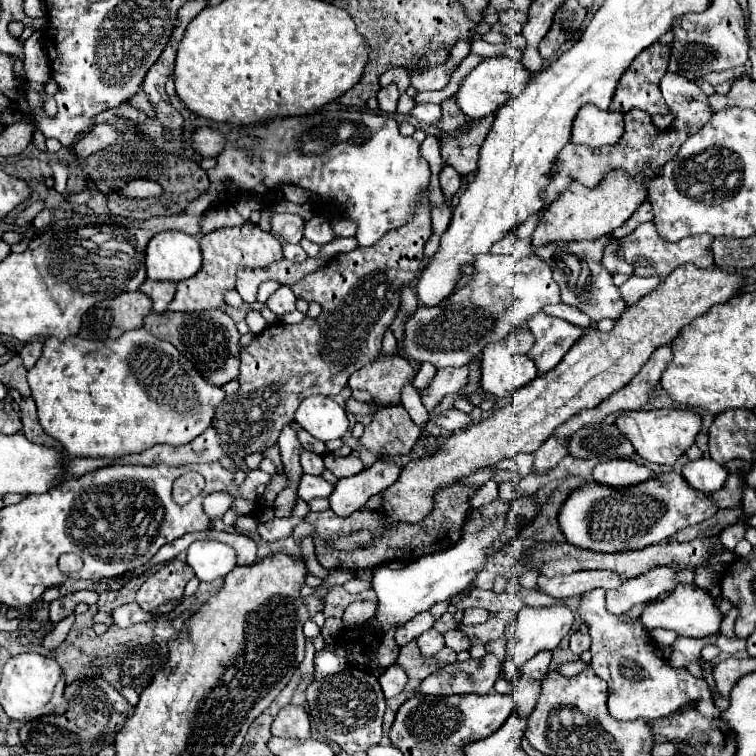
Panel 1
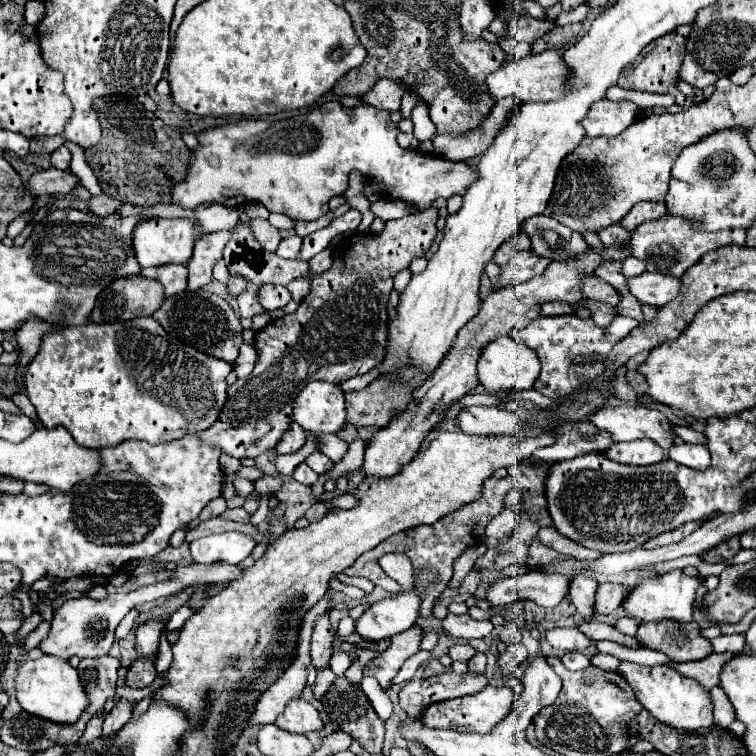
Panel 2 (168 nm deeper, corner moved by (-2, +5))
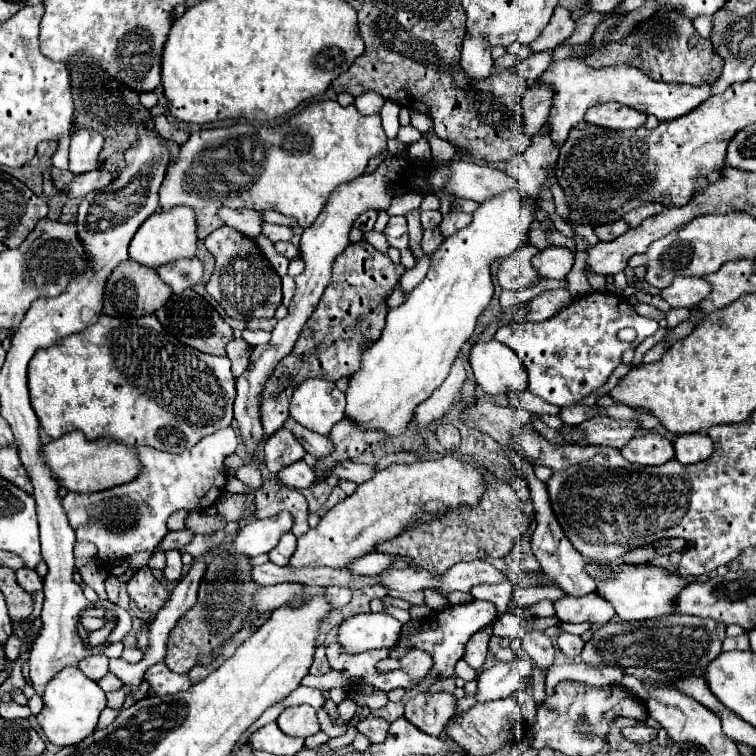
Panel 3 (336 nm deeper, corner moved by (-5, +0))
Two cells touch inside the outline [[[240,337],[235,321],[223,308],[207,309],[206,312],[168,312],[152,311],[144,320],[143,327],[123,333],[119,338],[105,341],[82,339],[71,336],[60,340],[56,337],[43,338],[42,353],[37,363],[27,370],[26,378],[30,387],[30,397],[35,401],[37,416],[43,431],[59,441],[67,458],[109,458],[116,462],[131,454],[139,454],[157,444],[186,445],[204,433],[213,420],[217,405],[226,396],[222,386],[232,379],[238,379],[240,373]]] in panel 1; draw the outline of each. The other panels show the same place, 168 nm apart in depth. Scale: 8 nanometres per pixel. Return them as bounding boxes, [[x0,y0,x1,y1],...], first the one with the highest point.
[[143,308,241,387],[26,327,226,462]]

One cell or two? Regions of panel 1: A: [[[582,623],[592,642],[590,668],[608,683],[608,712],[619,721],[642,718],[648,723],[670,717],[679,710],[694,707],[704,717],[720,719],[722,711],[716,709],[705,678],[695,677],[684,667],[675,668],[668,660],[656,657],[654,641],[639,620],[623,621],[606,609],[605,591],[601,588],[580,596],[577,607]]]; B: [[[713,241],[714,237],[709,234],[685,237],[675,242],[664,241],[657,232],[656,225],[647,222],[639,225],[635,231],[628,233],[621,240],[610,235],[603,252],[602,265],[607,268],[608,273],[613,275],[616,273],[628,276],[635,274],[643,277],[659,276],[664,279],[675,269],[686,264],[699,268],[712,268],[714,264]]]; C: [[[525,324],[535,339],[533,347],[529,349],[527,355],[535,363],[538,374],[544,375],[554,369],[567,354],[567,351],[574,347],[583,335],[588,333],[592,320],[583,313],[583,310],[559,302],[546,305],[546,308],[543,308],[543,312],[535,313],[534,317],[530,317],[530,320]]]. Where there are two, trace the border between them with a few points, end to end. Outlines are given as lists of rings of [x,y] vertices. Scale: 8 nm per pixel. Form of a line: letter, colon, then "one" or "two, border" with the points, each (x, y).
A: one
B: two, border (620, 240), (618, 252), (631, 265), (634, 273)
C: two, border (543, 312), (563, 318), (573, 324), (588, 327)

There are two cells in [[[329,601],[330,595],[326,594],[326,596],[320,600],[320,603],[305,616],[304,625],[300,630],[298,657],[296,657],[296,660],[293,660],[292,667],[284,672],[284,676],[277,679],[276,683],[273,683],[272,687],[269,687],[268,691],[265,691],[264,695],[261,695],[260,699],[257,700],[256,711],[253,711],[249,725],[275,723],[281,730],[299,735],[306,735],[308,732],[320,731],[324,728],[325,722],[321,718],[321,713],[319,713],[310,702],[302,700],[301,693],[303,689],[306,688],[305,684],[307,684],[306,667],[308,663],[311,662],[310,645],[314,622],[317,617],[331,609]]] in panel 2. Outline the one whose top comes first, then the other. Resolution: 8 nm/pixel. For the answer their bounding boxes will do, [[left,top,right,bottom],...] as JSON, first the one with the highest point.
[[249,594,330,725],[274,697,325,735]]

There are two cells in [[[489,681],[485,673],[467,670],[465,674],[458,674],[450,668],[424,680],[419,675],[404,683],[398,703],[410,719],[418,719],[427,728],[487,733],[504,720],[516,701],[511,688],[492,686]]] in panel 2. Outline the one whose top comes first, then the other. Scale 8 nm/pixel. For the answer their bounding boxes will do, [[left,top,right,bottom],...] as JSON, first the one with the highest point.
[[398,668,489,719],[418,684,516,733]]

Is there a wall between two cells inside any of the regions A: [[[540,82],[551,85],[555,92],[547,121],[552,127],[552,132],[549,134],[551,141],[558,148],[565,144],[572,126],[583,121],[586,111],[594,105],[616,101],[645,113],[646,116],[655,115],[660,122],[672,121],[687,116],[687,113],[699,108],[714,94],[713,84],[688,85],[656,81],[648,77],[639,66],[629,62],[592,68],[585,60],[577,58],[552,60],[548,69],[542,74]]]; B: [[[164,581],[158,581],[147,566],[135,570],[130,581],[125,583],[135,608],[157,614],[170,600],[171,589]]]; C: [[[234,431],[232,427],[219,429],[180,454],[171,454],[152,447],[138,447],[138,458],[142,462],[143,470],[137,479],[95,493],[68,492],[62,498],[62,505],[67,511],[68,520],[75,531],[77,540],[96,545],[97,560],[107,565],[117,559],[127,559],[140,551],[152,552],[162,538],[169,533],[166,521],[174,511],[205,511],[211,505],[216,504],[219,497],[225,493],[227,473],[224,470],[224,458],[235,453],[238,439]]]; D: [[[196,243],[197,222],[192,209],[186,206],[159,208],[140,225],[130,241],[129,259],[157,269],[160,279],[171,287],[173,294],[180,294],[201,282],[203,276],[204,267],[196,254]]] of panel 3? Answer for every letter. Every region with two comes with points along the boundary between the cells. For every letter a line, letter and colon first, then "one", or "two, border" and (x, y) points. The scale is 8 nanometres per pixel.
A: one
B: one
C: one
D: two, border (196, 256), (177, 258), (160, 264), (156, 268)

